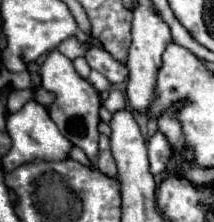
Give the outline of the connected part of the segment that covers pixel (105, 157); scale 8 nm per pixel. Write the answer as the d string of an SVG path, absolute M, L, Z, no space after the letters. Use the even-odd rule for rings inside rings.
M101 134L99 138L99 160L97 160L97 168L107 174L107 176L115 176L117 174L117 166L115 160L111 156L111 148L109 148L109 138L105 134Z

